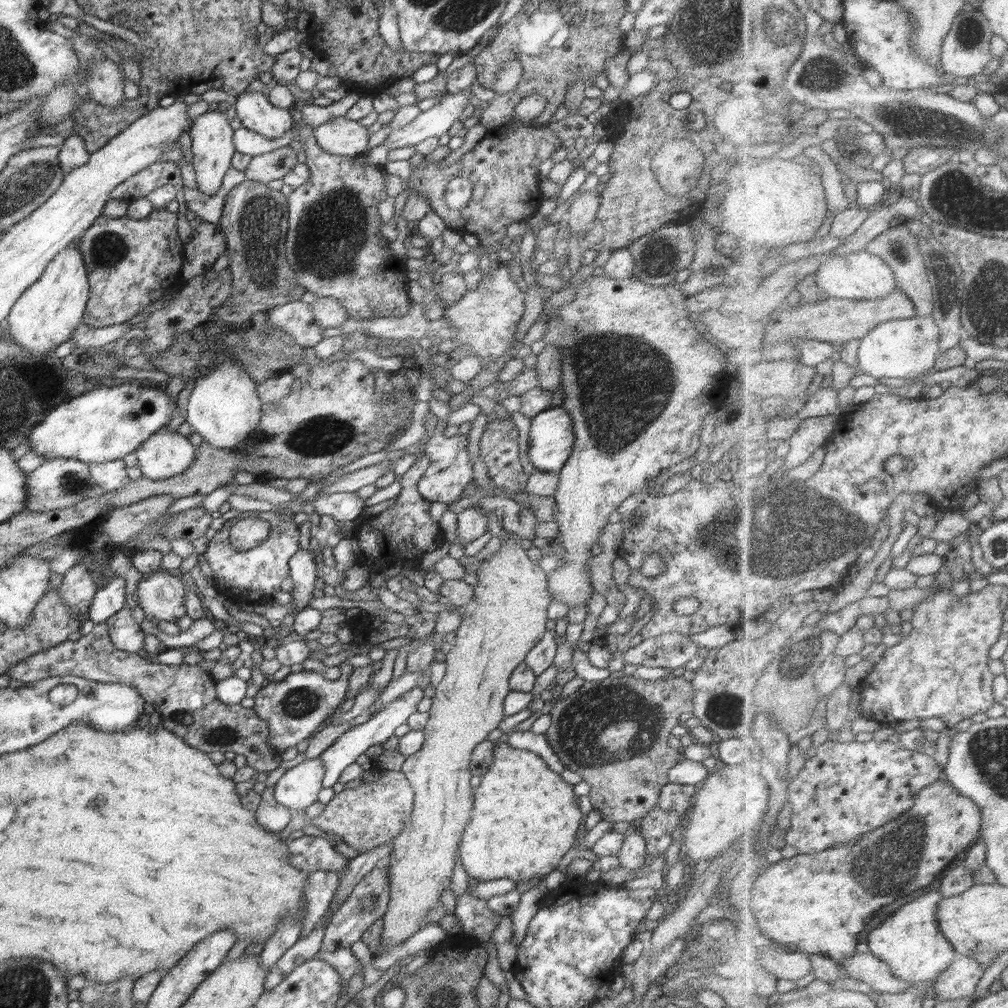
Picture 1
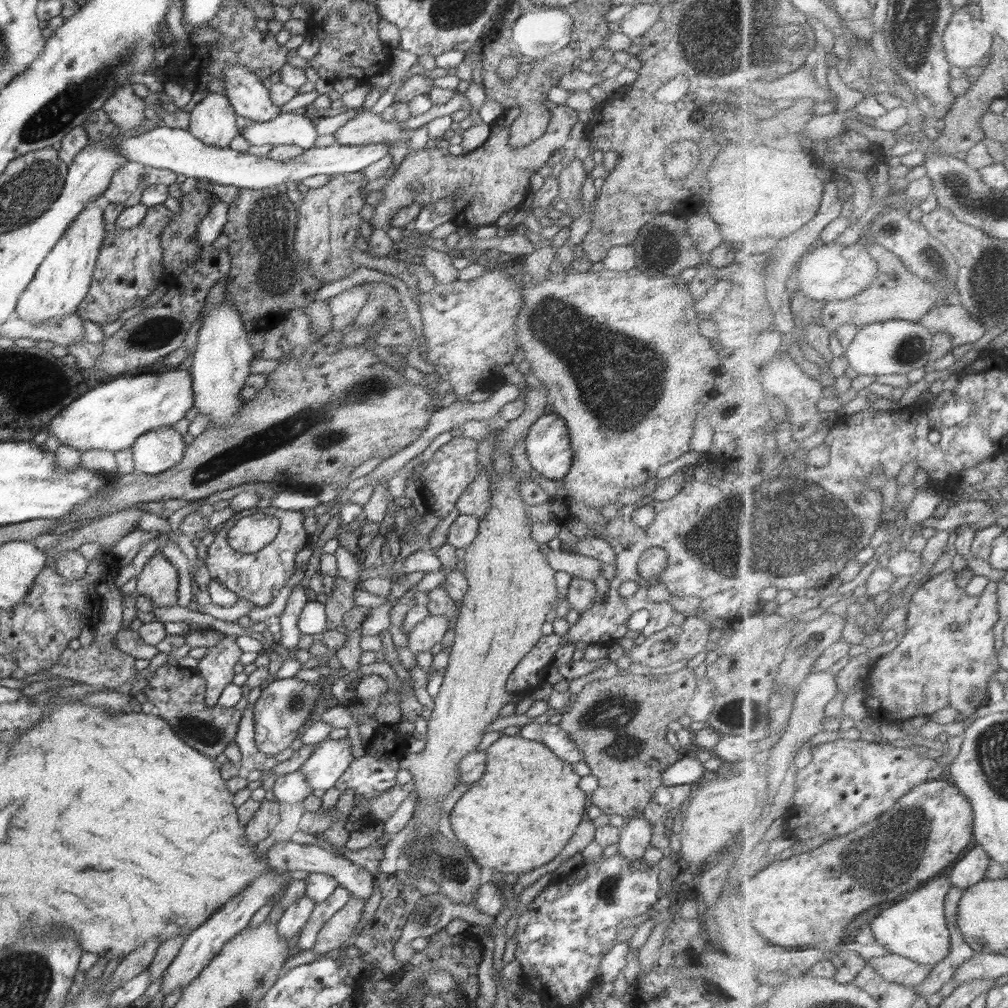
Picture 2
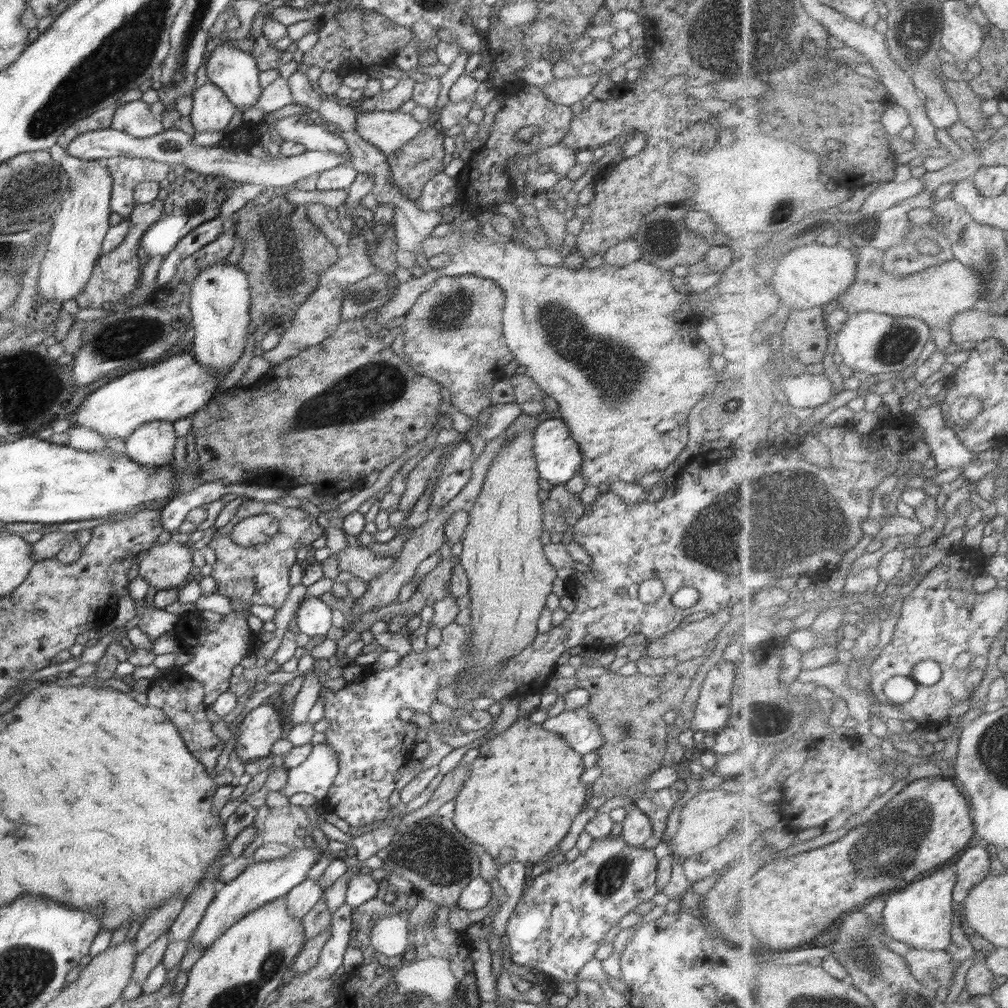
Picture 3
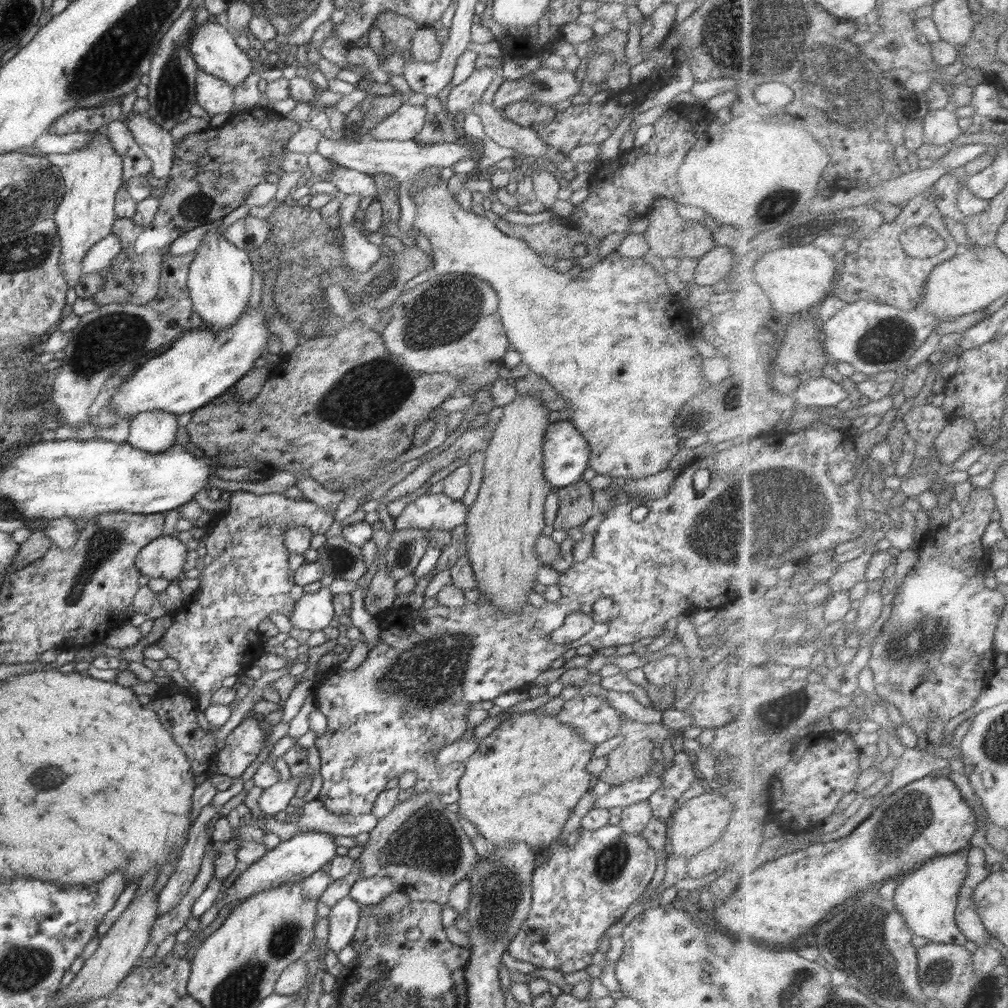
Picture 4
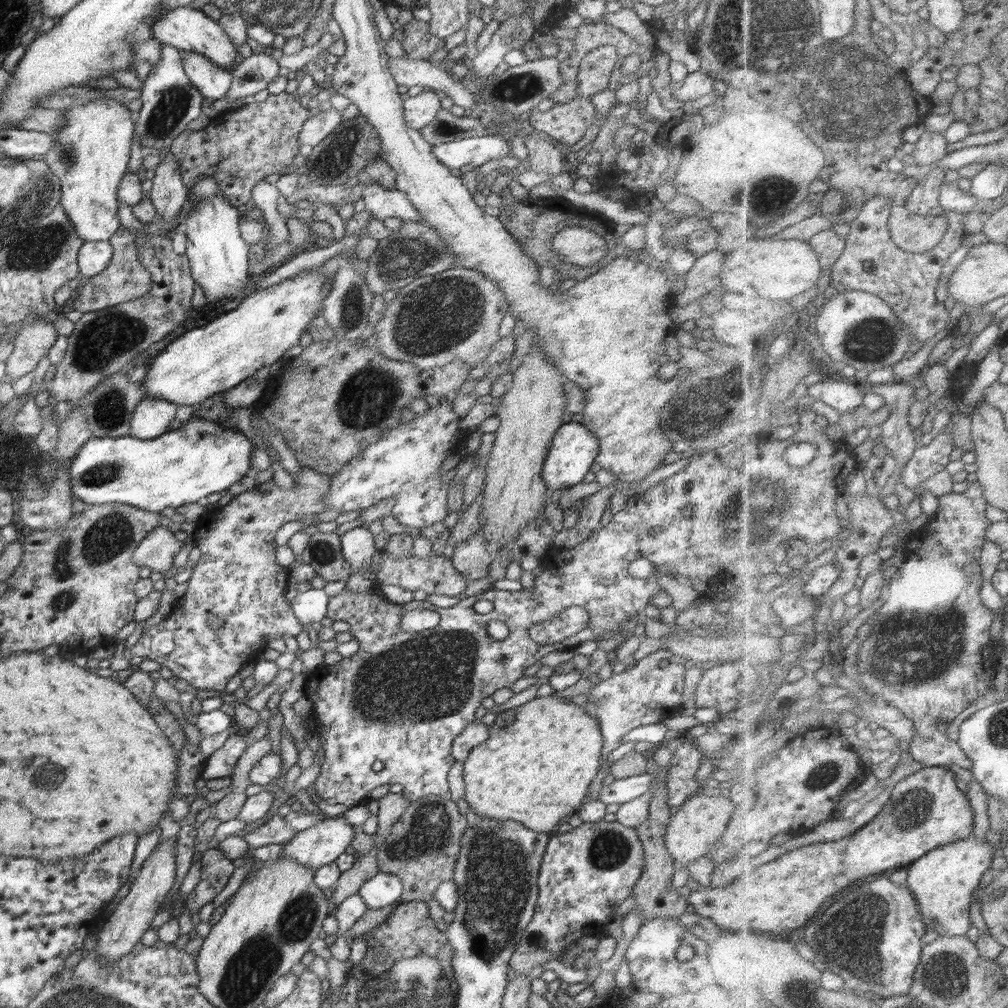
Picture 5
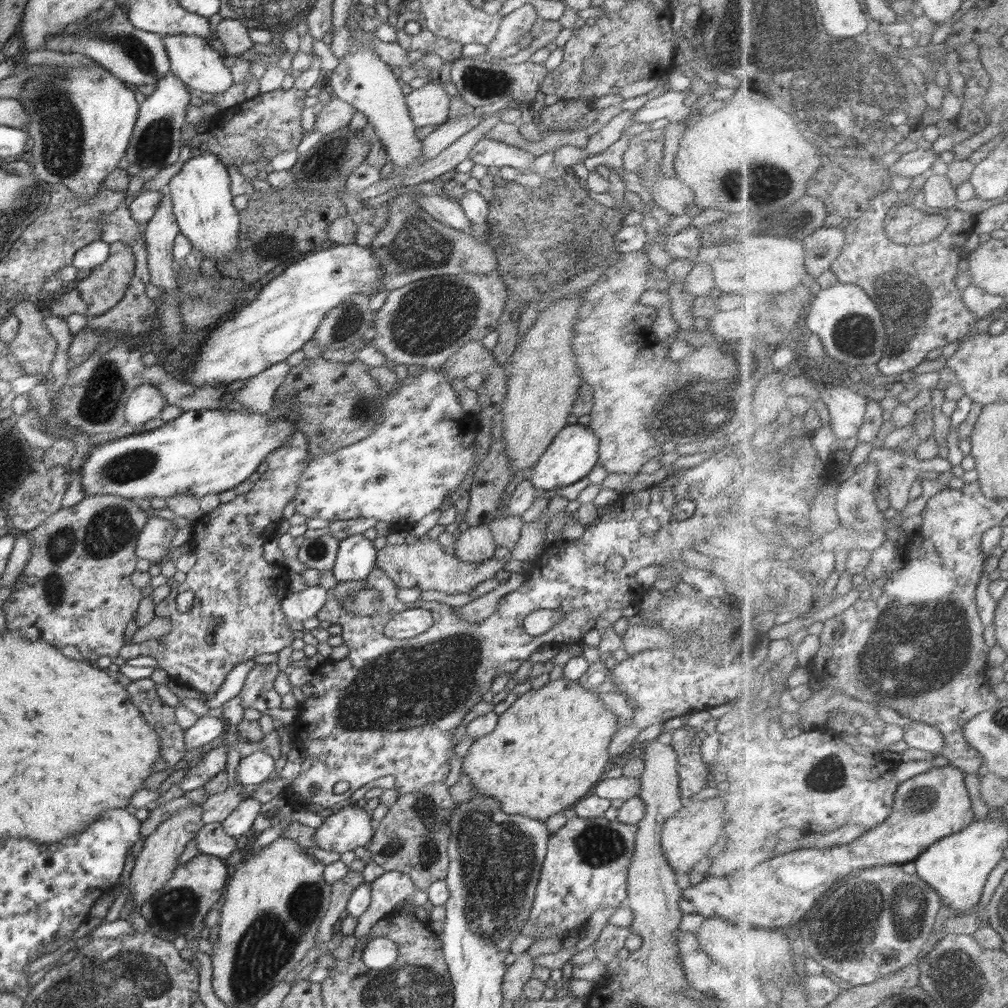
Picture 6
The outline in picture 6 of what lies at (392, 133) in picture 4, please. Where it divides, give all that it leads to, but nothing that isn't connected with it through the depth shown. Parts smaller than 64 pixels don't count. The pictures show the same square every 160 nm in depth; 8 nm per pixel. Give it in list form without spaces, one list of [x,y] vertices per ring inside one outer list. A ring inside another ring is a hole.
[[[438,80],[426,83],[420,89],[412,89],[405,99],[417,129],[446,123],[449,118],[450,98]]]

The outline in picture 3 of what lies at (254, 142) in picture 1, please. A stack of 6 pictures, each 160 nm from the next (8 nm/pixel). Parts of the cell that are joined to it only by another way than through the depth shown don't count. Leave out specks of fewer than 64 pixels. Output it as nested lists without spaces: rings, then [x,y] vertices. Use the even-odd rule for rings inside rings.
[[[296,116],[280,118],[273,125],[284,141],[303,145],[306,151],[346,154],[346,150],[349,150],[343,138],[327,131],[324,126],[305,124],[304,121],[297,120]]]

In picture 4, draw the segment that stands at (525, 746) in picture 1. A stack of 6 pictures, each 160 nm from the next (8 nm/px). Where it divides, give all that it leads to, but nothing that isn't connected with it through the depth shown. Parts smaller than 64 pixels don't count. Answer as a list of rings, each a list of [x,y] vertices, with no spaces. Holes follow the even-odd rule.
[[[578,695],[564,701],[562,710],[555,717],[562,724],[575,728],[587,742],[598,745],[619,734],[621,714],[612,708],[606,697]]]

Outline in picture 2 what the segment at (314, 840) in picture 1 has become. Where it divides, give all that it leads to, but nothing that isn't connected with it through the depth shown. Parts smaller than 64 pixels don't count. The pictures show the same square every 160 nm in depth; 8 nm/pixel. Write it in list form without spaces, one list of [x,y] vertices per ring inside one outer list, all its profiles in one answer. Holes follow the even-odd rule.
[[[281,841],[274,844],[266,856],[273,870],[279,872],[304,870],[304,872],[328,874],[337,880],[339,886],[346,888],[346,890],[352,892],[354,897],[360,897],[361,899],[368,900],[375,885],[375,877],[370,874],[368,869],[352,863],[342,854],[339,855],[316,844]]]

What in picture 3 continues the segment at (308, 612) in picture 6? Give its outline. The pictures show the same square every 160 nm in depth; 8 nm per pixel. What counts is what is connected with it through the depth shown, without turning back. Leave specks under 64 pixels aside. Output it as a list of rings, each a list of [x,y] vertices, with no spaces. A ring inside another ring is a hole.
[[[306,597],[294,613],[300,633],[309,637],[326,636],[332,628],[332,607],[318,597]]]

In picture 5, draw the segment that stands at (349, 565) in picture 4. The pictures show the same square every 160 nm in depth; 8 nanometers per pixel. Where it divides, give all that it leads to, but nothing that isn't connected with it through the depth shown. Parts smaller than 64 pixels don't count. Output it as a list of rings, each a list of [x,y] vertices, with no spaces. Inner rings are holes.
[[[318,531],[310,535],[309,543],[298,560],[313,566],[327,582],[346,582],[351,574],[350,564],[342,554],[341,536],[336,533]]]

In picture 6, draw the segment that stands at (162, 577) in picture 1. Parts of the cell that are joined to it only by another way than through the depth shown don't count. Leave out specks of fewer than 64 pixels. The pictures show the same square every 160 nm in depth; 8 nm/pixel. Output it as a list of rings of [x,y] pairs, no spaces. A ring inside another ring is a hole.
[[[149,517],[138,535],[136,556],[149,560],[152,565],[166,562],[170,554],[168,546],[174,540],[177,530],[173,520]]]

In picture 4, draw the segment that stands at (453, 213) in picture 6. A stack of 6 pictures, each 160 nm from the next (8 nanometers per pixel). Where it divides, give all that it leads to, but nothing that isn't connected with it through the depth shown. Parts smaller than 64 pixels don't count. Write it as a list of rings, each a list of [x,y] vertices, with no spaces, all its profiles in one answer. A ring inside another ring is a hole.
[[[339,166],[330,174],[328,181],[334,184],[343,196],[352,195],[362,198],[372,196],[376,200],[376,182],[374,182],[374,176]]]

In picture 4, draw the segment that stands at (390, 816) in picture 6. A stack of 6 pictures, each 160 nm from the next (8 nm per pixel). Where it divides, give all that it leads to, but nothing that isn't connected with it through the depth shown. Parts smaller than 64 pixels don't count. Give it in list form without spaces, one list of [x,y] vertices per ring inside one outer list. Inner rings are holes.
[[[435,798],[417,810],[389,836],[378,855],[384,874],[412,901],[447,904],[452,888],[461,880],[468,879],[479,861],[472,841],[456,817],[457,813],[448,810],[447,805]]]

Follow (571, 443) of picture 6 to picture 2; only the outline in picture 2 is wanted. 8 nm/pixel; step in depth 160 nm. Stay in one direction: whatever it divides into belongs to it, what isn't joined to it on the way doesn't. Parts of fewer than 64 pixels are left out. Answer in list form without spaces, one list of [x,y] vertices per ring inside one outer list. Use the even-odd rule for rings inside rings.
[[[552,412],[538,417],[526,436],[526,453],[543,479],[563,480],[572,466],[573,450],[565,420]]]

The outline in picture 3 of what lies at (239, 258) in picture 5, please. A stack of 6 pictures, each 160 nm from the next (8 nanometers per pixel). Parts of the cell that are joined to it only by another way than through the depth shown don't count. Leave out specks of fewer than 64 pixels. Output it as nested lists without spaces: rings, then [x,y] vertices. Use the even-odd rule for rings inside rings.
[[[228,260],[204,267],[191,285],[189,308],[195,332],[191,355],[198,364],[211,372],[231,370],[240,360],[246,348],[248,325],[252,324],[249,315],[251,296],[248,275],[242,273],[238,265],[230,266],[227,262]]]

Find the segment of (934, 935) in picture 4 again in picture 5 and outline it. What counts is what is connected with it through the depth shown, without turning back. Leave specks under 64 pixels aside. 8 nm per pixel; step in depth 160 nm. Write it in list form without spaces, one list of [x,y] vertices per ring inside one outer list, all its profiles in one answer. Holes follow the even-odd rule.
[[[976,836],[947,844],[923,856],[909,868],[907,887],[912,890],[920,903],[923,918],[930,931],[936,930],[940,936],[964,936],[972,930],[972,903],[974,891],[982,884],[986,870],[992,870],[992,862],[1000,852],[994,851],[992,844],[978,841]]]

